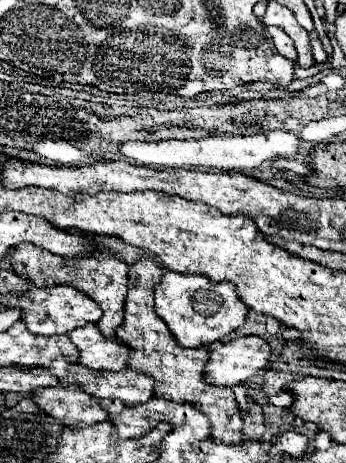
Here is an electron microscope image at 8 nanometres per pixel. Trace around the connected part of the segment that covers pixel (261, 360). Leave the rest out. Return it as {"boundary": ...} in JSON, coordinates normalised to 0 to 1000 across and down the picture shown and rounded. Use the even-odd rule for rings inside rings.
{"boundary":[[[746,724],[688,728],[607,758],[595,819],[618,832],[688,832],[757,801],[786,767],[780,741]]]}

